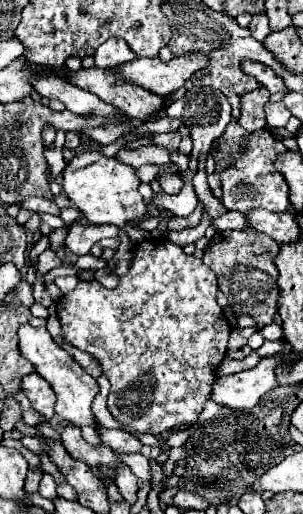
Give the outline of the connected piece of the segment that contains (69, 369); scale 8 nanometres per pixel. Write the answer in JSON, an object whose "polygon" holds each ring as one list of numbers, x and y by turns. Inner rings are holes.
{"polygon":[[23,324,23,326,17,330,17,334,19,334,19,352,21,352,21,356,35,366,35,372,37,372,39,376,43,376,43,378,51,384,53,392,57,394,55,412,57,412,61,418,77,424,77,426,83,430,85,440,91,440,91,444,101,442,99,436,97,436,97,432,95,432,95,422,97,422,97,420,95,420,95,416,93,416,93,412,91,412,91,402,93,402,95,394,99,392,97,380,91,378,63,348,59,348,59,346,53,342,53,338,51,338,51,334,47,332,45,326,33,328,33,326,29,326,29,324]]}

